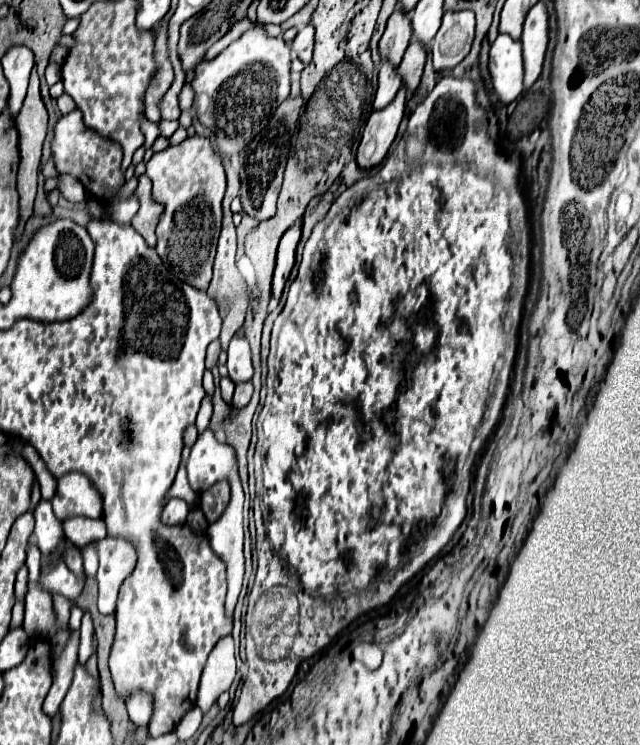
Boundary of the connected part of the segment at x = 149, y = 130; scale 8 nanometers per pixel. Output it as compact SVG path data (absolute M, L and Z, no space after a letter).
M145 120L145 148L151 148L157 138L159 138L159 126Z

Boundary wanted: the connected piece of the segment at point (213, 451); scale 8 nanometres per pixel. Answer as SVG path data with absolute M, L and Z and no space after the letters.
M209 428L197 438L185 466L193 490L207 490L215 482L227 478L233 486L235 506L243 508L243 500L239 504L239 494L243 494L243 488L237 474L235 450L229 444L219 444Z

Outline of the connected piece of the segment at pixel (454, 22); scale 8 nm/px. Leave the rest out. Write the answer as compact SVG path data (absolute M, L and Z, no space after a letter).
M471 10L445 12L443 24L433 40L433 66L435 70L455 68L471 48L475 38L475 14Z

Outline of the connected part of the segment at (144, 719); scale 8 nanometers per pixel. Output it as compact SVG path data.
M133 692L127 698L127 712L135 726L149 726L153 714L153 698L145 692Z

